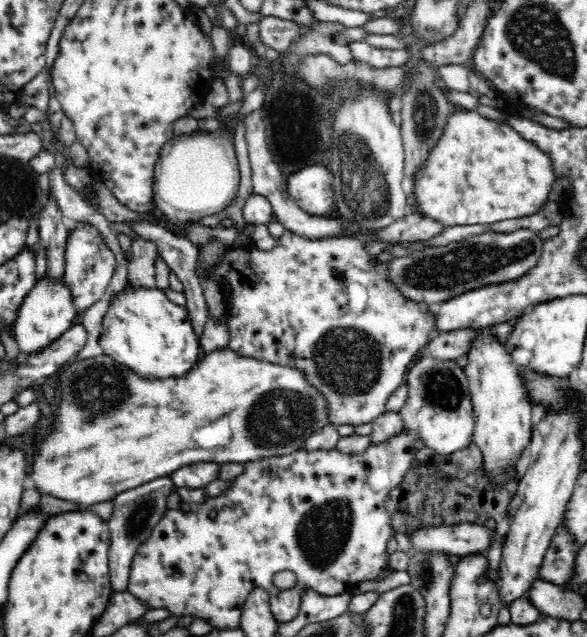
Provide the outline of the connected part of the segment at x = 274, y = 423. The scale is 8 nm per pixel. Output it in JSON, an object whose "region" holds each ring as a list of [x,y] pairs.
{"region":[[[227,347],[202,355],[197,366],[181,376],[157,380],[137,374],[105,353],[81,360],[72,357],[57,372],[50,406],[51,422],[32,466],[25,469],[25,487],[34,487],[41,498],[55,497],[79,505],[81,510],[113,501],[126,490],[196,462],[246,463],[291,454],[315,430],[330,424],[325,397],[311,387],[301,371],[241,357]]]}

